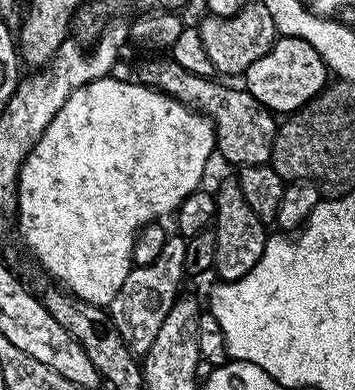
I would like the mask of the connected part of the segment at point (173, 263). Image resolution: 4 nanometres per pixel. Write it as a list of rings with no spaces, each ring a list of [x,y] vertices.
[[[169,234],[166,245],[162,245],[162,253],[158,253],[158,257],[150,261],[150,265],[133,266],[126,281],[122,281],[122,289],[118,289],[114,301],[110,304],[110,314],[118,333],[122,333],[122,341],[126,341],[126,345],[138,357],[143,357],[150,345],[154,345],[154,337],[158,337],[158,329],[162,329],[166,313],[170,313],[181,294],[180,282],[186,279],[186,247],[183,235]]]

